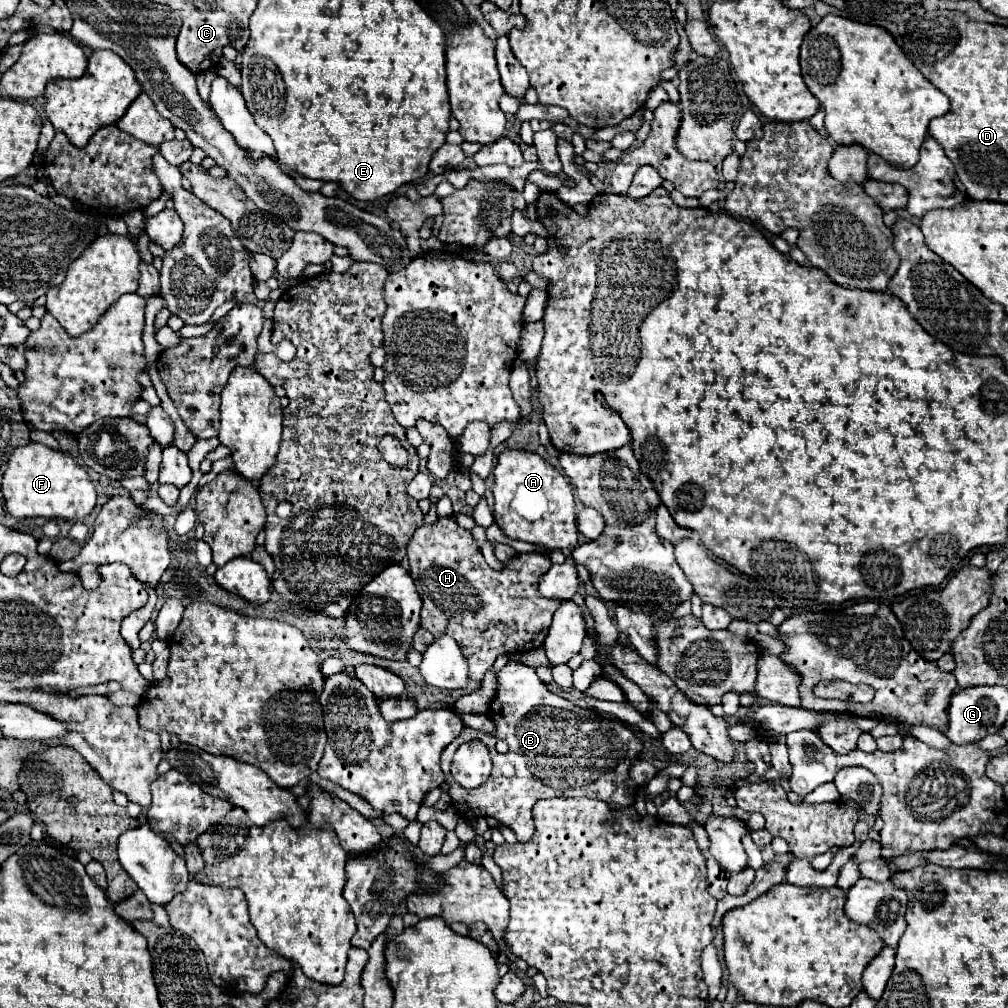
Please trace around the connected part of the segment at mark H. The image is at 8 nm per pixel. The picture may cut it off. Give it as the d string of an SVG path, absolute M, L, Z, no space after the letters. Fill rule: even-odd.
M452 516L438 518L436 524L420 526L414 532L406 556L416 590L424 602L422 628L434 636L452 636L470 664L470 680L480 684L498 656L540 648L548 634L550 620L564 600L544 598L538 592L540 576L552 566L550 558L518 554L504 564L502 570L492 570L470 536L472 534L460 528ZM436 536L452 538L446 538L436 548Z

